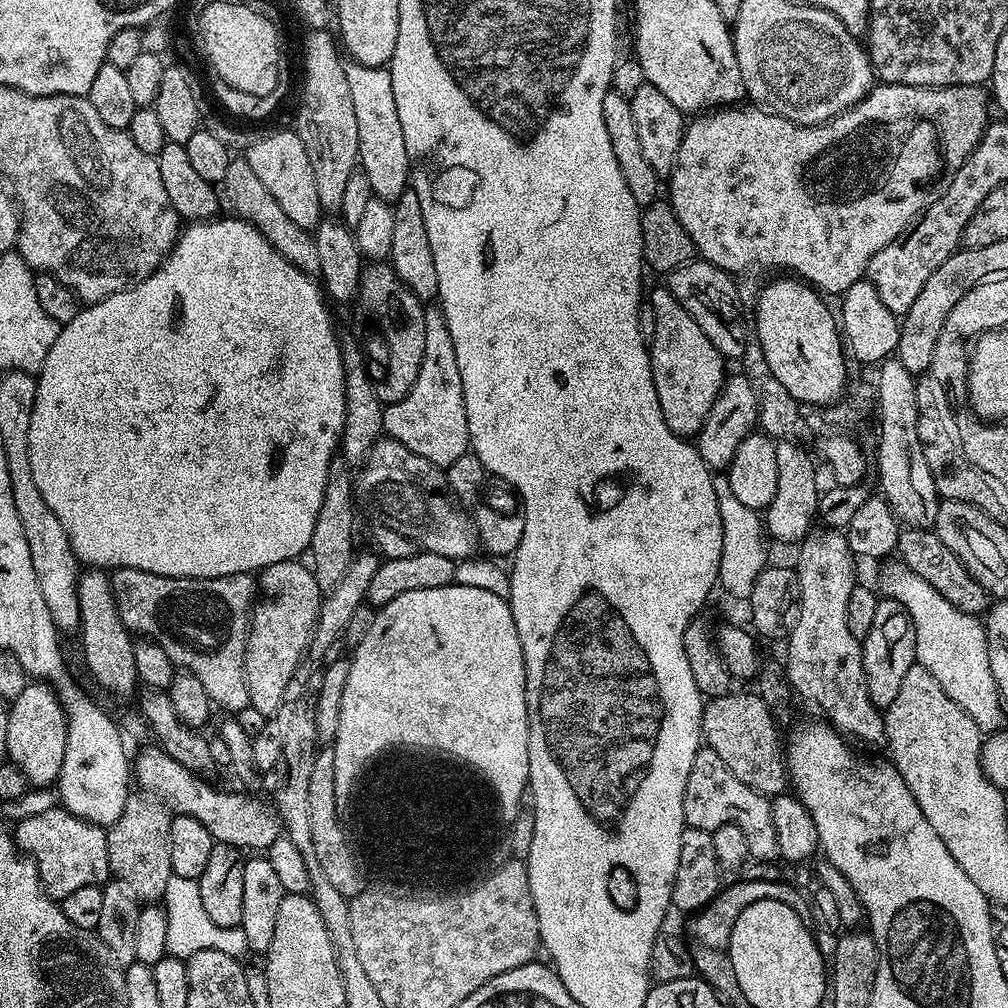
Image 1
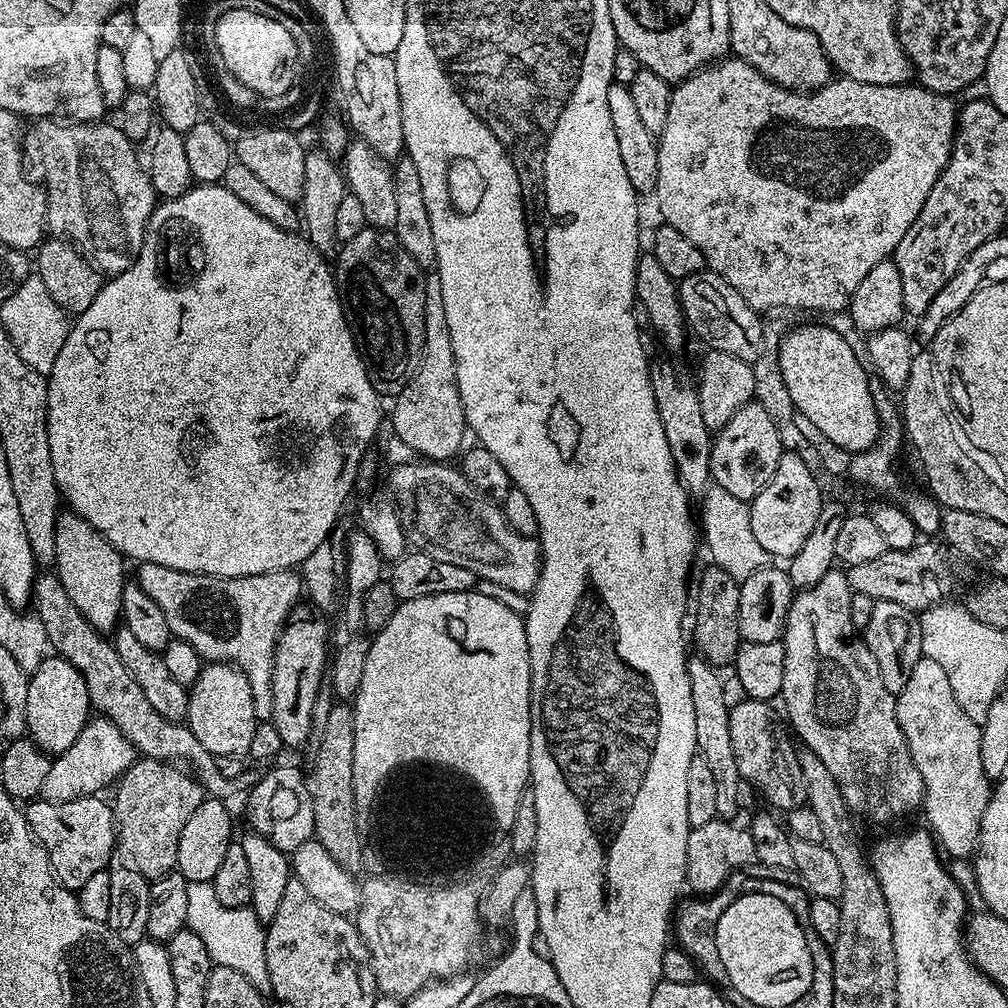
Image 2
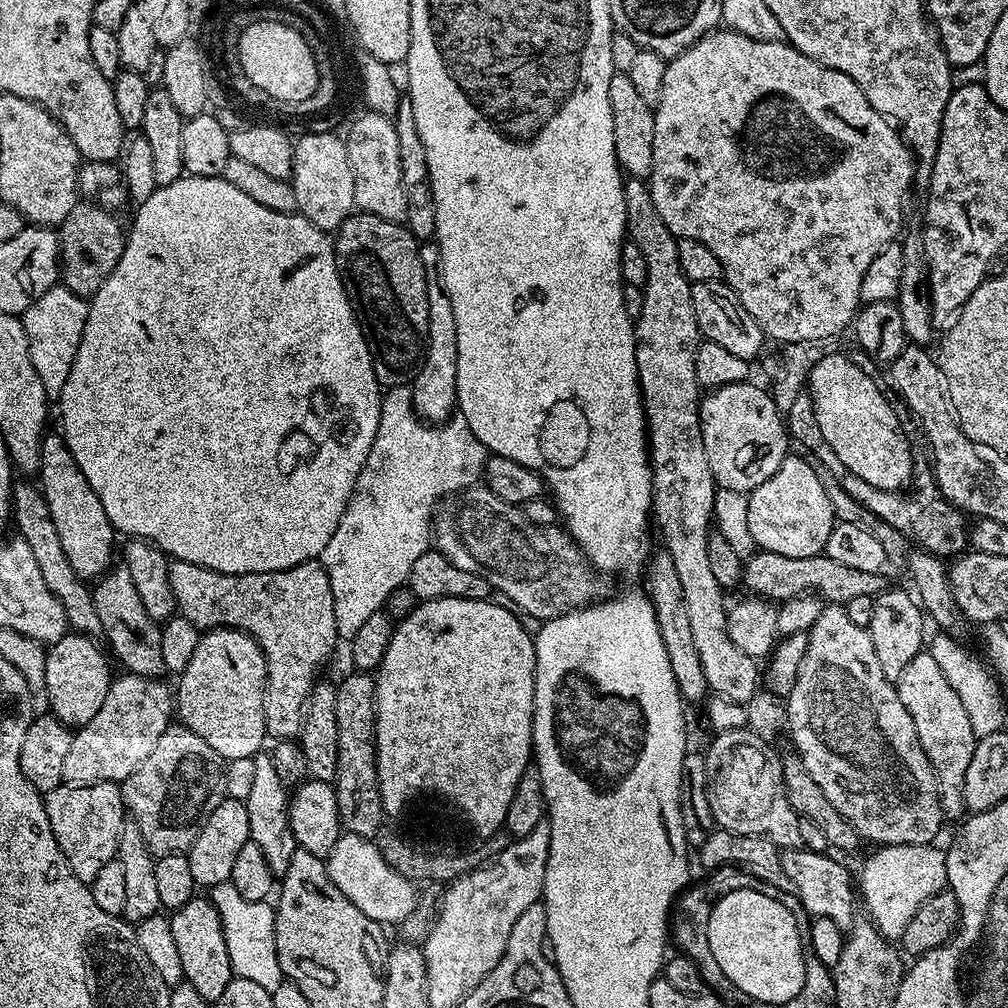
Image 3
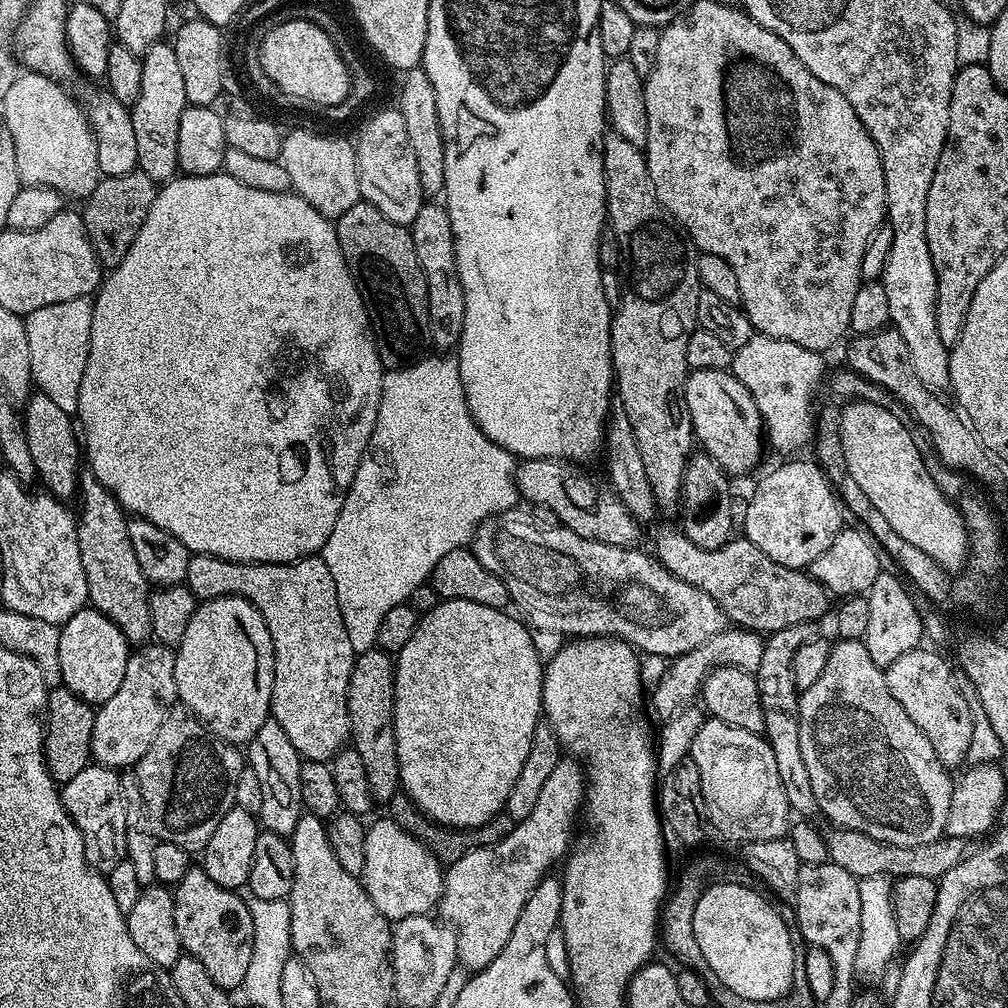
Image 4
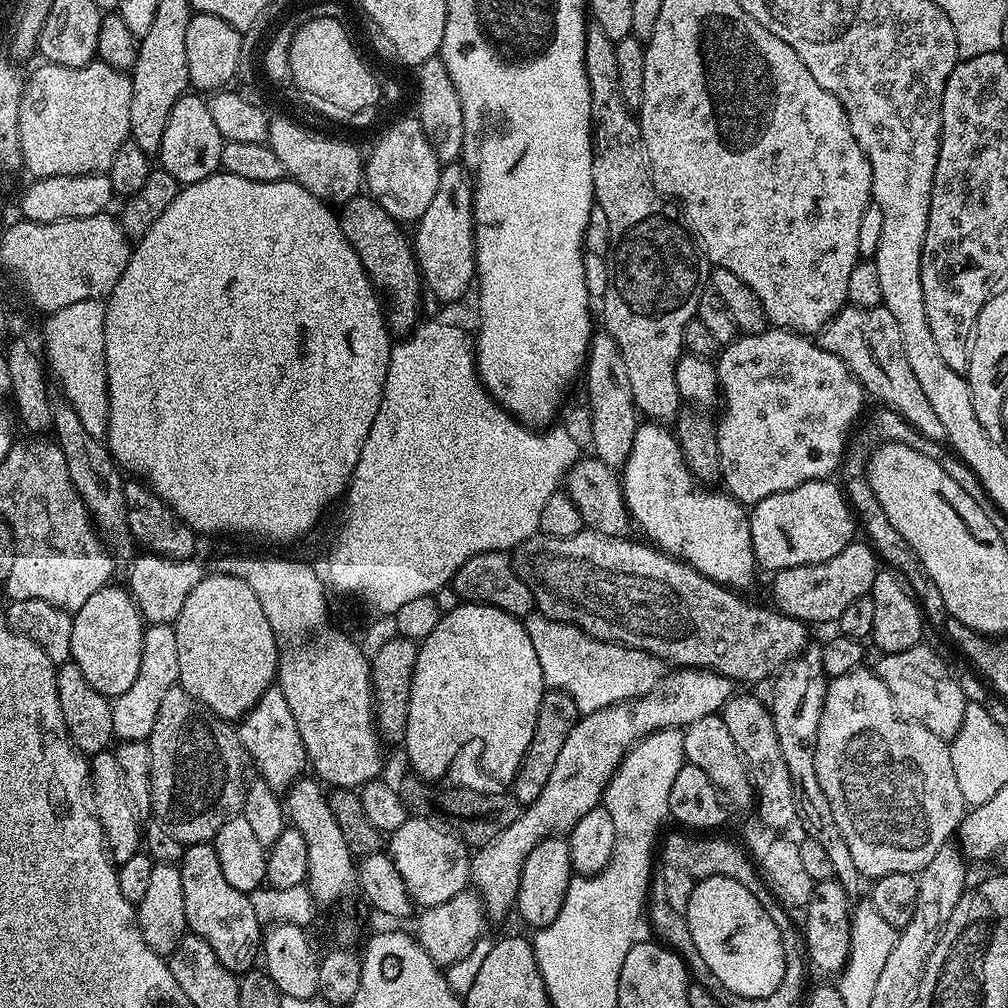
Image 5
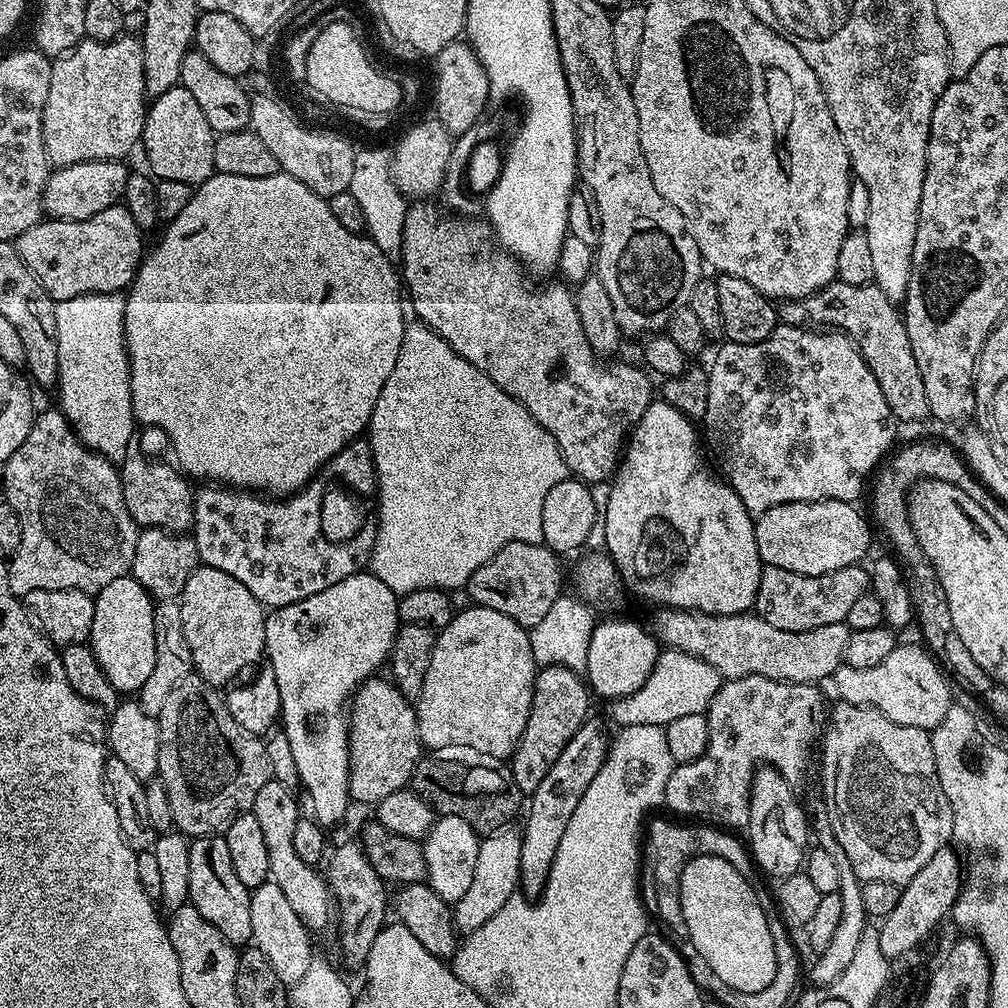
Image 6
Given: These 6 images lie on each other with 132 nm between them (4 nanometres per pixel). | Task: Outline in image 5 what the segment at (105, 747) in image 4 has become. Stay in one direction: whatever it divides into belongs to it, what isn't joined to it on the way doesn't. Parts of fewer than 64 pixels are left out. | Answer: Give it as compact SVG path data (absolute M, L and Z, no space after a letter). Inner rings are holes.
M168 624L149 625L143 636L142 666L134 686L126 690L126 694L115 697L111 701L114 714L114 737L117 741L145 741L157 721L158 709L166 691L179 683L180 667L178 666L178 646L175 629Z

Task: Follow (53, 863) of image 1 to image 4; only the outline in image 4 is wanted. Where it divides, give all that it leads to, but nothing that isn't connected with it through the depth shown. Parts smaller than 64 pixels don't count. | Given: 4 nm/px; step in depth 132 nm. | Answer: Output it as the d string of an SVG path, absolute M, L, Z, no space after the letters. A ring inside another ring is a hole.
M95 762L89 763L75 778L62 785L60 797L74 826L78 826L82 834L86 862L101 874L114 870L114 866L125 859L127 850L126 806L120 789L120 772Z

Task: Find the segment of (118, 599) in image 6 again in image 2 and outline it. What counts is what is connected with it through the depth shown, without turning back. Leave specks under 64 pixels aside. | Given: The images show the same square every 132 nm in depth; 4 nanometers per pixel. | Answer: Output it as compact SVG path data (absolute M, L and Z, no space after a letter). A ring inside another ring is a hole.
M55 654L45 655L36 671L28 677L26 699L27 739L45 754L70 750L90 719L86 682L70 662Z

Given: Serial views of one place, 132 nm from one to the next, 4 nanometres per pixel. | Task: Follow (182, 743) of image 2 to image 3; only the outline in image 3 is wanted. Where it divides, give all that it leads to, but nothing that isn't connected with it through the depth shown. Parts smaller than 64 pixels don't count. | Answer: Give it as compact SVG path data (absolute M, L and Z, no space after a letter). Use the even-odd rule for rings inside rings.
M20 478L12 485L11 519L16 519L19 535L30 546L30 554L34 554L34 562L38 562L38 570L42 573L42 582L50 588L50 594L62 602L62 610L66 612L69 629L85 636L95 637L102 630L102 622L98 622L98 610L94 610L92 588L74 574L74 566L62 550L62 542L58 538L58 529L54 526L54 518L50 518L50 506L46 506L46 498L40 493L35 483L27 484L27 479Z

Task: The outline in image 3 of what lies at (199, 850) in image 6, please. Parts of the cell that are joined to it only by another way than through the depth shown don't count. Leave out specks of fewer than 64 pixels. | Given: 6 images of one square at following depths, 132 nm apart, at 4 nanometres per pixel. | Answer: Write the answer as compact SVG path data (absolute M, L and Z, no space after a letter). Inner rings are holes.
M197 894L186 906L175 909L170 916L170 931L174 933L174 942L178 949L178 959L182 962L184 980L202 998L209 1002L222 998L226 986L234 978L234 963L227 948L226 934L222 928L222 918L211 899Z

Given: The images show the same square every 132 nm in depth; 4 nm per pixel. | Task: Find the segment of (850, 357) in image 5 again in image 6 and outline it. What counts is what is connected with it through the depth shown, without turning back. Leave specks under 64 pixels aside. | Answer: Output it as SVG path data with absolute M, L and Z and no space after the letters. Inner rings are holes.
M875 282L862 286L830 283L813 296L781 303L778 316L783 323L793 326L828 324L824 326L839 330L855 344L874 378L878 378L878 386L882 386L882 394L897 421L929 419L926 386L922 386L922 374L918 374L918 362L914 362L914 350L910 350L901 309L882 294Z

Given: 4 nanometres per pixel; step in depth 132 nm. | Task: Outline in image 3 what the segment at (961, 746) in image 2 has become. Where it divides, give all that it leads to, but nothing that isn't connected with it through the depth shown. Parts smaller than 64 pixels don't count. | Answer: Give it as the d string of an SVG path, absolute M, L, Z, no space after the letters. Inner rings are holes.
M931 651L921 652L910 661L910 666L902 670L902 674L894 682L898 698L902 698L902 706L914 718L914 730L918 730L918 742L922 742L922 750L930 762L936 775L936 785L940 791L940 809L945 817L963 817L964 779L966 769L970 766L970 758L974 758L977 736L970 726L970 714L962 706L962 698L954 694L954 686L946 682L946 674L942 674L942 666L934 662Z

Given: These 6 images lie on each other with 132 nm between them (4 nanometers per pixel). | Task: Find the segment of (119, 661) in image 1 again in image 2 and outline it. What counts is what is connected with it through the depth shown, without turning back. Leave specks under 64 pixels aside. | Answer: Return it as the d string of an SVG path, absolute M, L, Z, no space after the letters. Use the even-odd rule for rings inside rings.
M61 511L56 520L55 575L59 577L70 602L74 602L74 606L78 606L78 612L82 614L82 618L86 618L86 622L90 622L90 626L94 626L94 630L105 634L115 633L122 620L122 594L126 583L124 563L126 563L124 553L119 552L97 528L91 528L77 512Z

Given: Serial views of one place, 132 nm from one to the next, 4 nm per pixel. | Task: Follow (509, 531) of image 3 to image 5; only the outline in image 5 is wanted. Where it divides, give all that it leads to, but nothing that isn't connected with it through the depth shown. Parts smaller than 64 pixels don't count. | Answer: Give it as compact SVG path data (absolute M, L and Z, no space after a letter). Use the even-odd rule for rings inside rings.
M591 530L579 532L570 538L554 538L553 536L537 534L528 540L523 540L521 544L516 545L514 551L511 553L512 565L518 574L518 578L522 578L522 582L524 582L530 590L535 611L543 616L544 619L560 620L564 624L572 624L575 628L582 629L588 636L592 636L596 640L606 640L610 644L625 644L627 648L646 650L672 666L706 668L718 672L722 676L728 676L734 682L740 682L740 680L764 679L767 681L769 677L779 672L792 657L803 652L806 645L809 643L809 629L806 627L803 620L796 620L793 616L785 616L784 613L775 611L771 607L768 607L769 609L748 608L747 602L739 600L739 598L736 597L739 595L737 595L733 589L726 588L724 585L714 582L710 578L706 578L698 570L694 570L689 566L685 561L677 560L676 557L670 556L666 552L659 551L655 547L649 546L647 543L639 543L640 544L635 544L632 538L607 536L606 534L598 534Z

